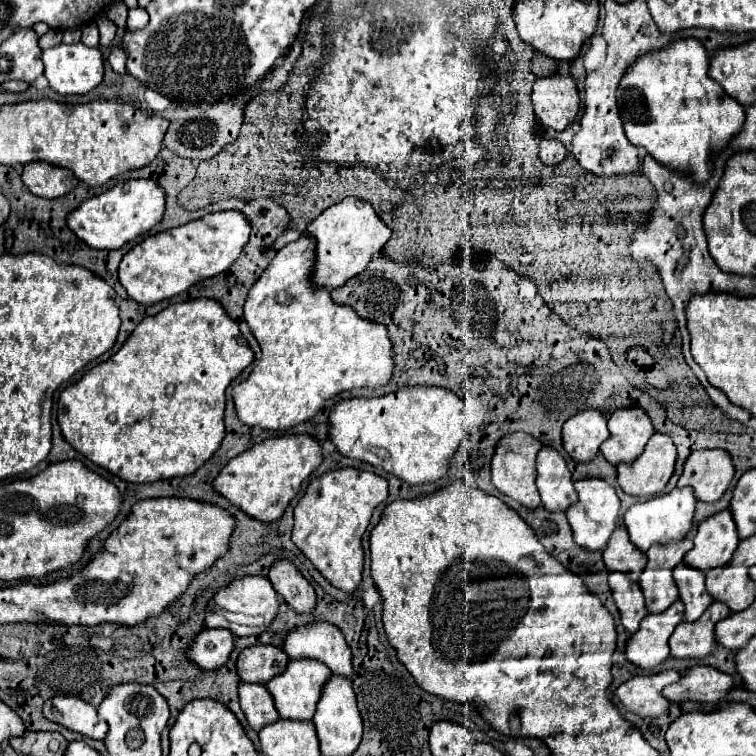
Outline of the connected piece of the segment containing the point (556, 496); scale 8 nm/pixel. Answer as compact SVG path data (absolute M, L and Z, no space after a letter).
M543 447L537 455L537 489L547 511L567 511L577 499L567 463L551 447Z

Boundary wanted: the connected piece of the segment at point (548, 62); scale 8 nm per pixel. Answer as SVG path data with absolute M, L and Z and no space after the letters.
M535 51L533 61L531 61L531 69L537 77L545 77L545 75L551 75L551 73L557 71L557 61L551 59L551 57L545 57L539 51Z

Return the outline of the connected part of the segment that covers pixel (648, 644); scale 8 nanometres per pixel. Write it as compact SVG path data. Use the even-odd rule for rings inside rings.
M675 601L667 611L657 613L657 615L647 615L641 621L641 627L637 633L631 635L631 639L627 641L627 659L641 667L641 669L655 669L661 663L665 663L665 659L669 657L669 637L675 631L675 627L683 621L685 615L685 605L683 601Z

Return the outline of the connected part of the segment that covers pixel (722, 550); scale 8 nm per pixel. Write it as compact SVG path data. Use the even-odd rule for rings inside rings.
M723 509L701 521L693 543L695 547L683 559L689 567L707 571L727 565L739 545L735 519L731 519L731 509Z

